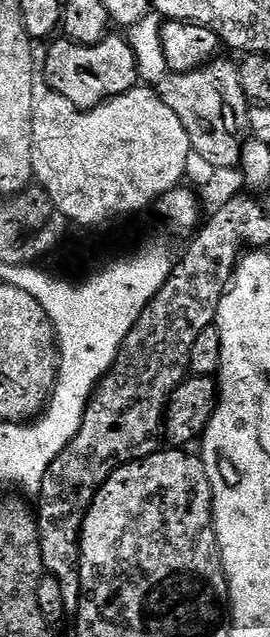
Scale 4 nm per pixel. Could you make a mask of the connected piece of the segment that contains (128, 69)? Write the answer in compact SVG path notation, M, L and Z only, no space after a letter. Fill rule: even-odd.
M109 35L93 45L80 45L67 39L53 40L48 54L42 57L42 81L51 92L62 95L79 109L95 109L104 101L137 88L138 63L127 36Z

